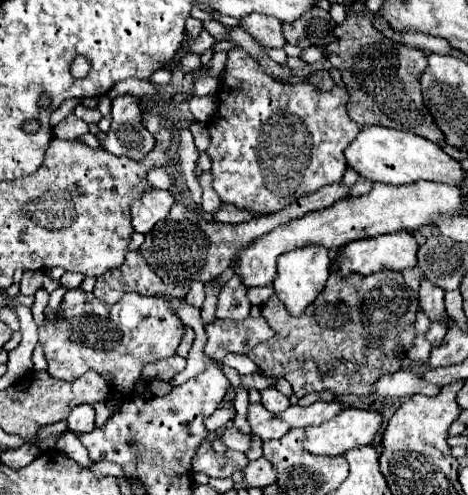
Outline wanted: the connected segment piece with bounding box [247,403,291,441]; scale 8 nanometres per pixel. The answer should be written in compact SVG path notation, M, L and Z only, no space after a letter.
M249 403L247 421L249 421L253 433L259 435L263 441L277 439L291 429L289 425L285 425L285 421L281 421L273 413L269 413L261 403Z

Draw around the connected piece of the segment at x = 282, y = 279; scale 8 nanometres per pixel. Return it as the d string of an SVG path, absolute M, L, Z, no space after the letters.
M323 245L297 247L279 257L277 279L273 281L273 289L279 295L279 299L285 303L287 311L297 317L297 315L301 315L301 309L311 305L315 301L315 297L321 293L321 289L325 287L325 281L329 277L329 271L331 271L331 257Z

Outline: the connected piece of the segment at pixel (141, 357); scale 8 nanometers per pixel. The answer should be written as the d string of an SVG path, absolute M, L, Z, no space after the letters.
M81 287L67 291L55 319L45 319L39 325L39 343L53 379L75 381L75 377L95 371L101 377L109 375L111 387L123 397L135 395L135 387L147 363L175 355L181 335L183 323L171 313L163 299L127 293L115 305L105 305Z

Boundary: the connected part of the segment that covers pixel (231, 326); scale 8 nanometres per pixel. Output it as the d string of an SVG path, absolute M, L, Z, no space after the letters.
M247 317L241 321L215 319L205 325L207 345L203 353L217 363L223 361L227 353L247 355L255 345L273 337L273 329L263 317Z

